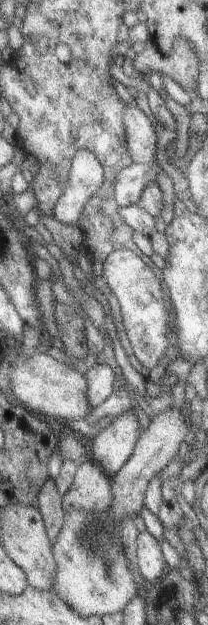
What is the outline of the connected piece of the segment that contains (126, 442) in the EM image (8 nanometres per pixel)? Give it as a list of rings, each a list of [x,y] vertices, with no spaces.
[[[133,405],[132,409],[113,418],[108,427],[104,429],[101,428],[100,432],[97,432],[97,434],[92,437],[91,445],[88,447],[89,458],[97,462],[109,477],[115,476],[126,465],[126,461],[133,455],[140,435],[141,429],[138,424],[138,418],[134,414]]]

